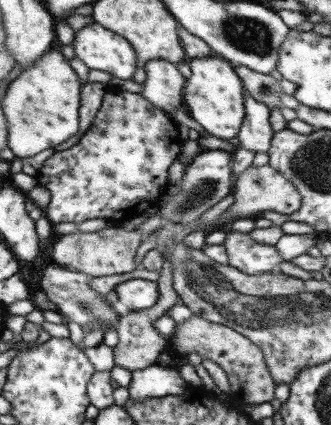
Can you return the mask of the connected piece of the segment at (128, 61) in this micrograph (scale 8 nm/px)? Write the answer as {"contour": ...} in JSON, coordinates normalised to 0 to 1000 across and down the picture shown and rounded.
{"contour":[[[278,54],[236,71],[218,101],[224,125],[272,162],[393,188],[414,162],[414,132],[393,99]]]}

